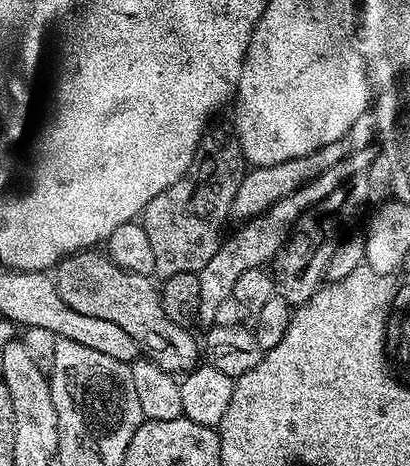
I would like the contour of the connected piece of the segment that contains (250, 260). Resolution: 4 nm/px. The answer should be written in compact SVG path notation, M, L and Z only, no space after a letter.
M374 147L357 150L357 154L349 154L349 158L341 158L337 166L325 170L325 174L317 174L317 178L305 182L305 186L293 190L291 194L285 194L276 204L265 209L260 216L254 216L252 220L240 223L236 227L239 229L228 240L226 237L220 243L217 254L213 254L213 258L209 258L209 262L205 262L203 269L197 273L201 282L198 323L203 326L214 325L217 320L215 315L222 310L223 303L231 300L231 291L233 285L237 283L237 278L241 278L245 270L264 267L268 263L266 260L274 261L282 253L289 239L289 233L293 225L299 221L300 214L310 210L317 202L321 202L321 198L333 194L333 190L344 187L353 177L366 173L369 165L375 161L376 155Z

